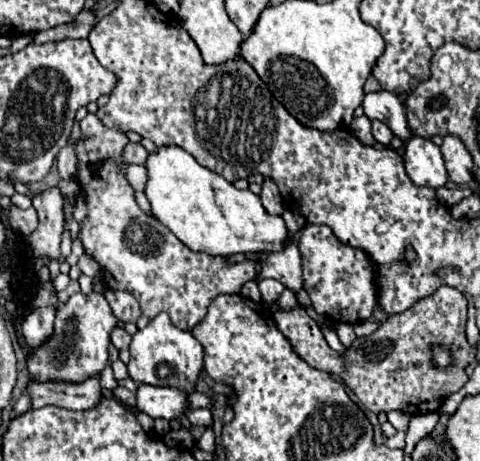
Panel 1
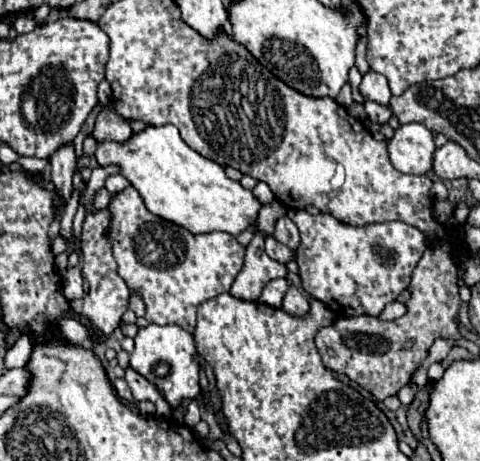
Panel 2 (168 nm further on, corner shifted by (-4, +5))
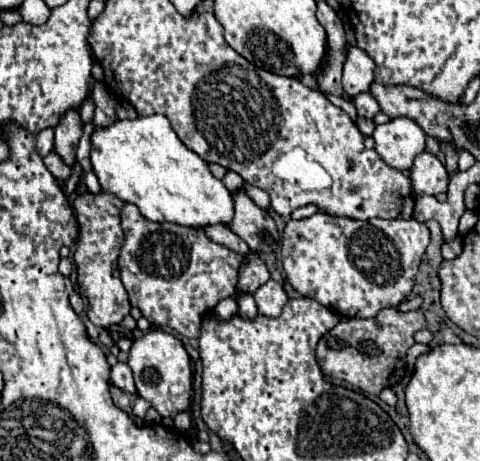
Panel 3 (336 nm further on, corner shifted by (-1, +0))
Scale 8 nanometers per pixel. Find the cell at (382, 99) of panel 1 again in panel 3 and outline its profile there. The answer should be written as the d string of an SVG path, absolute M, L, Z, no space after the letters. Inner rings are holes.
M349 47L345 65L343 65L343 89L345 93L355 99L359 93L371 93L371 85L375 83L375 63L373 59L369 59L369 55L365 55L365 51L361 51L359 47Z

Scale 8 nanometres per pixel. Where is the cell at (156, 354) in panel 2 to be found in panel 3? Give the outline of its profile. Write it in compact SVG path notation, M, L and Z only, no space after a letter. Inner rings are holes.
M153 329L133 341L127 363L133 371L139 397L149 401L161 417L173 419L177 413L189 410L193 394L193 368L189 353L179 337L163 329Z

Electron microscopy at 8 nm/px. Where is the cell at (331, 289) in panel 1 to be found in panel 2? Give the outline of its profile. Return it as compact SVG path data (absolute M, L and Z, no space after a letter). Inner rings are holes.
M288 210L290 220L300 230L300 246L296 252L298 276L302 280L302 288L316 300L322 300L338 318L348 316L380 316L386 304L394 302L408 286L412 270L428 248L428 236L416 226L408 226L404 222L374 222L368 226L348 226L330 214L308 214L306 210Z

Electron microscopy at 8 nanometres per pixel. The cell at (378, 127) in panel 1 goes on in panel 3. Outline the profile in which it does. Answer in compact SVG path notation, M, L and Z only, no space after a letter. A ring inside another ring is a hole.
M369 93L357 95L357 99L355 99L353 103L355 103L355 107L357 107L357 115L359 115L359 117L373 119L373 117L381 111L379 103L377 103L377 101L373 99L373 95L369 95Z

